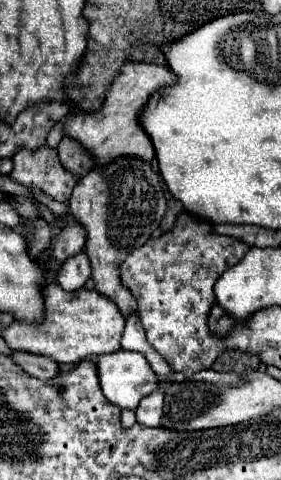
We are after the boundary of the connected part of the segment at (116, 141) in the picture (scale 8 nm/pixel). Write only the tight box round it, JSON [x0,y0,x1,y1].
[62,63,174,167]

